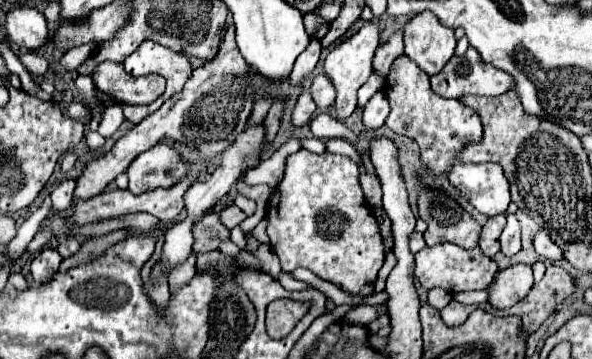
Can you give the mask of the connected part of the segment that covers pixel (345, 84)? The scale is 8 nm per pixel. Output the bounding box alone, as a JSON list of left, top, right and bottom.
[324,19,380,119]

